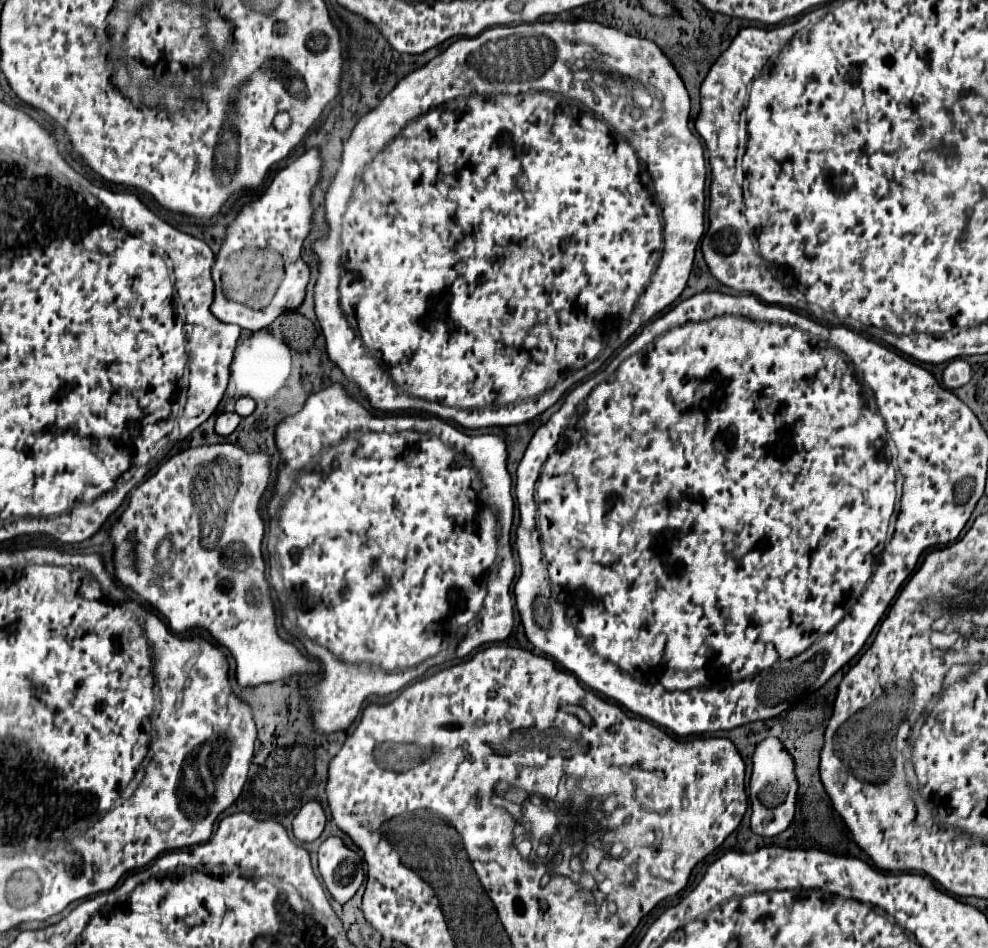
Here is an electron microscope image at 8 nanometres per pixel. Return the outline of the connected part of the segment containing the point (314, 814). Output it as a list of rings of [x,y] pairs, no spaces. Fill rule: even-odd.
[[[309,801],[301,807],[297,817],[293,819],[293,833],[299,841],[311,843],[319,839],[325,829],[325,813],[317,801]]]

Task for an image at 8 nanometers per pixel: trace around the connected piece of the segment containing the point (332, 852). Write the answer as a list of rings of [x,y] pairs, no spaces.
[[[329,837],[319,847],[319,873],[331,897],[347,903],[363,883],[363,861],[339,837]]]

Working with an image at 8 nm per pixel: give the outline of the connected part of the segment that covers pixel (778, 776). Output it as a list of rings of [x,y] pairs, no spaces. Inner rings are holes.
[[[775,737],[761,741],[753,755],[753,775],[749,783],[749,799],[751,799],[751,829],[761,837],[775,837],[785,831],[795,815],[797,801],[797,779],[793,773],[793,759],[785,751],[783,743]]]

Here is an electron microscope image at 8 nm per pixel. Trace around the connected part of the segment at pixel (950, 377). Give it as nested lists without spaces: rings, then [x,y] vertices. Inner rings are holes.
[[[957,359],[957,361],[951,361],[947,365],[947,369],[943,371],[943,385],[947,389],[957,389],[957,387],[963,387],[965,383],[969,383],[971,379],[971,365],[963,359]]]

